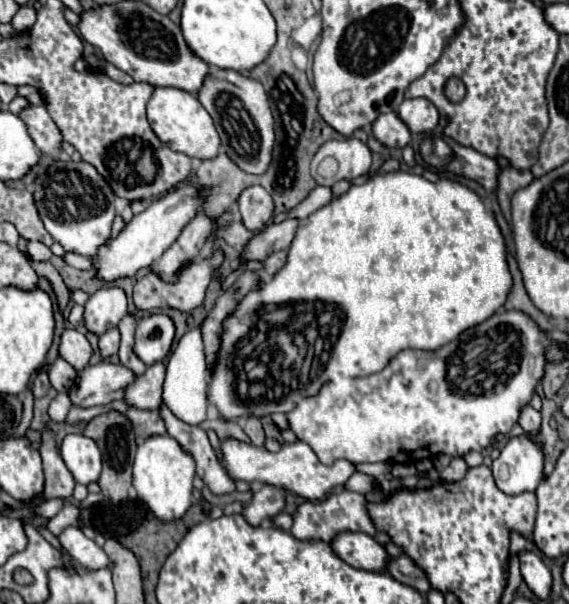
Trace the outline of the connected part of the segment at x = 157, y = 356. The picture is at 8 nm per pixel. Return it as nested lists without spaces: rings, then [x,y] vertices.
[[[151,314],[139,320],[135,330],[135,354],[151,366],[167,358],[175,340],[175,324],[167,314]]]

